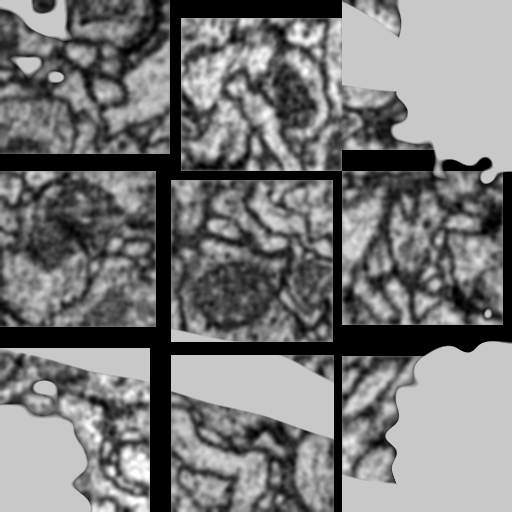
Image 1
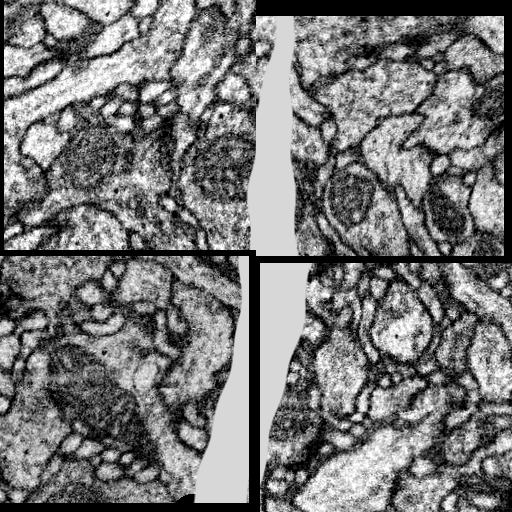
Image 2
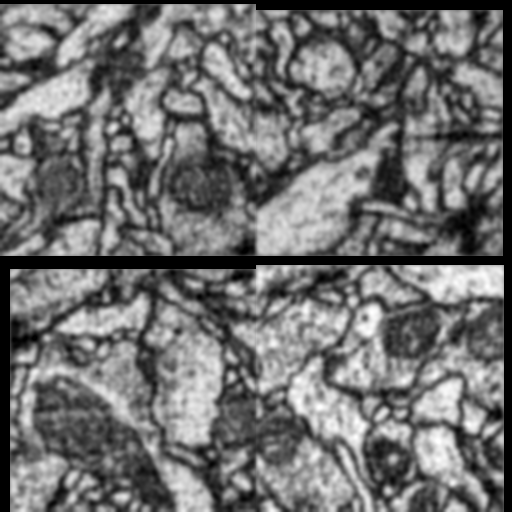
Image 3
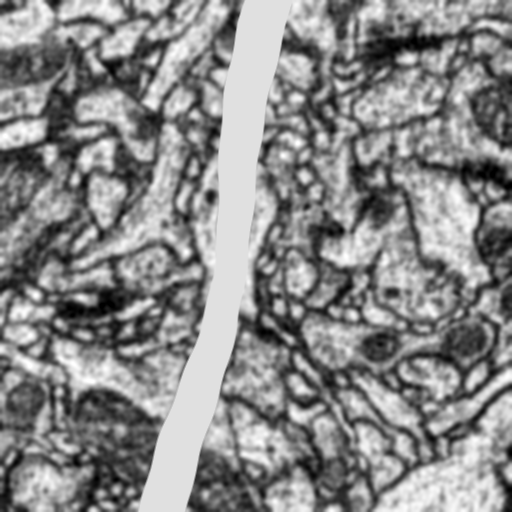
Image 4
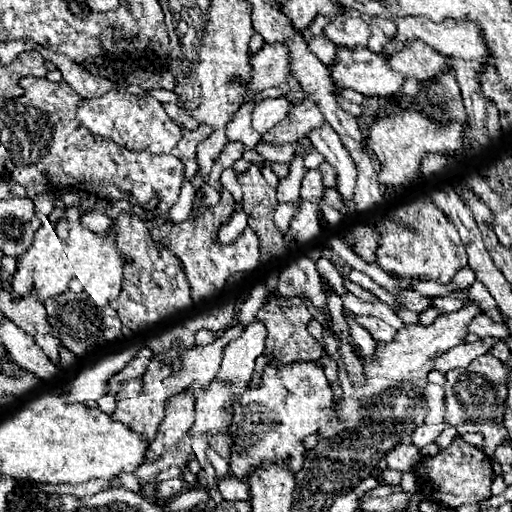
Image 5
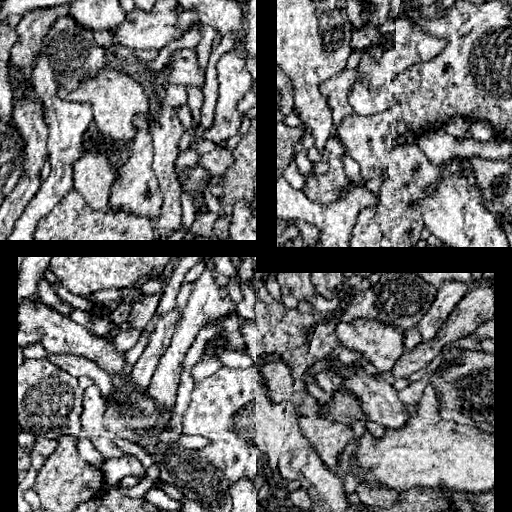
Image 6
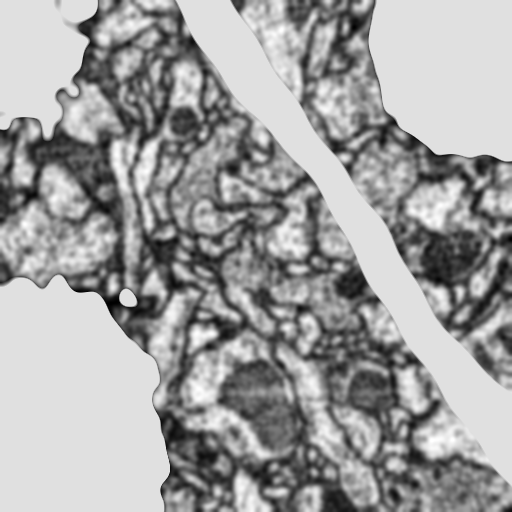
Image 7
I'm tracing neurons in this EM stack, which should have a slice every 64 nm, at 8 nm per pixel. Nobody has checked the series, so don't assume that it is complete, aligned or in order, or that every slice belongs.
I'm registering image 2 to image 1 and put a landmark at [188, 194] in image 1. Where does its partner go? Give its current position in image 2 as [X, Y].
[209, 53]

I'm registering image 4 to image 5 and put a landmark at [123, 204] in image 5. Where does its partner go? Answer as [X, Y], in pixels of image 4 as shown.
[413, 182]

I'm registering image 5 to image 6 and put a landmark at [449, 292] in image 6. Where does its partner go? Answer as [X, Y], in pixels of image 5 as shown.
[31, 315]

